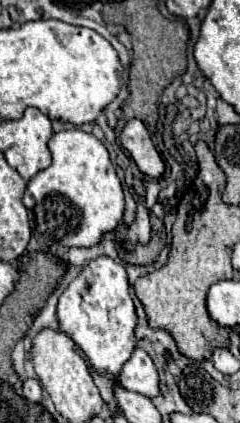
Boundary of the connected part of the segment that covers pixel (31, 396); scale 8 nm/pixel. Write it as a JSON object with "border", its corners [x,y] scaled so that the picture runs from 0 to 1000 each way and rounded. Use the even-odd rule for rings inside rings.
{"border":[[[100,898],[100,941],[125,950],[175,950],[175,913],[158,898]]]}

